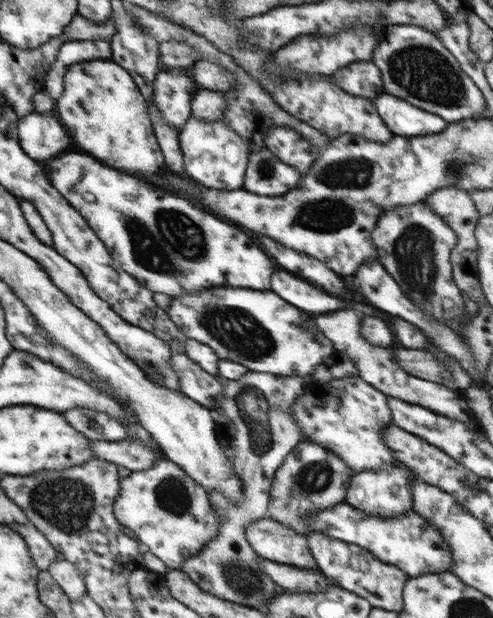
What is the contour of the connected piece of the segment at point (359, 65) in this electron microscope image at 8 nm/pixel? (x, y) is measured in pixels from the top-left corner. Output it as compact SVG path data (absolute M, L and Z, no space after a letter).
M357 61L333 74L332 80L349 94L372 99L384 92L381 72L373 61Z

